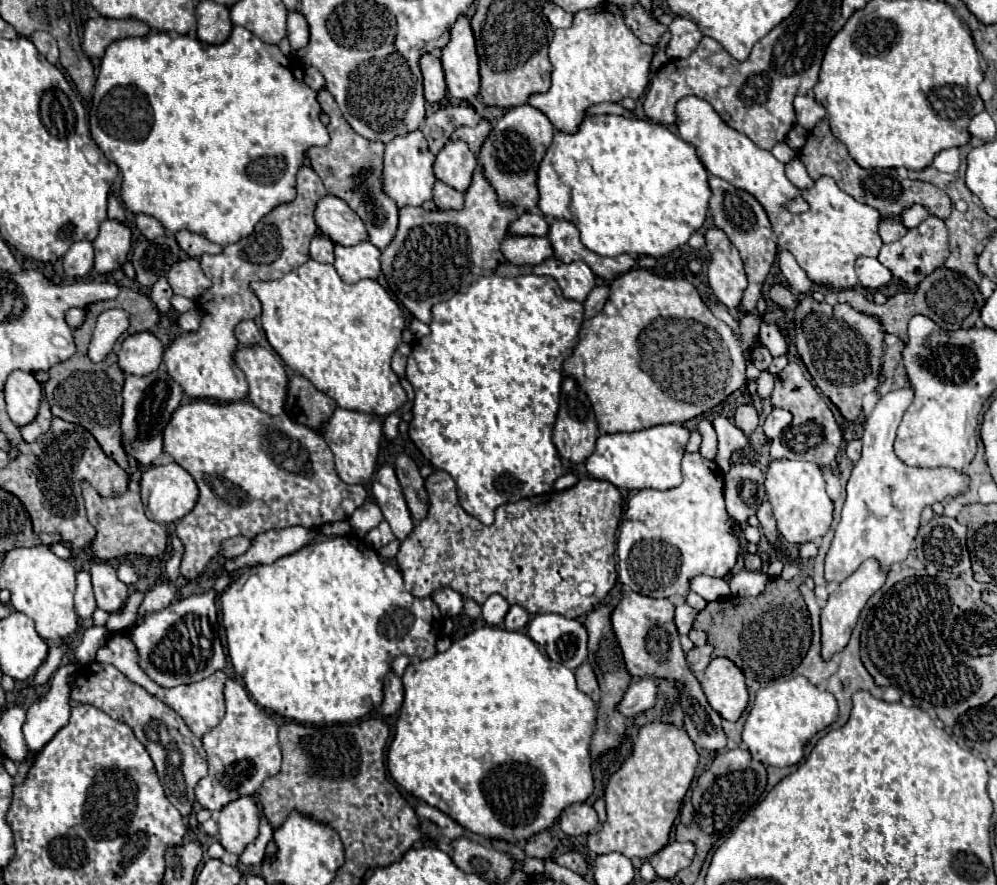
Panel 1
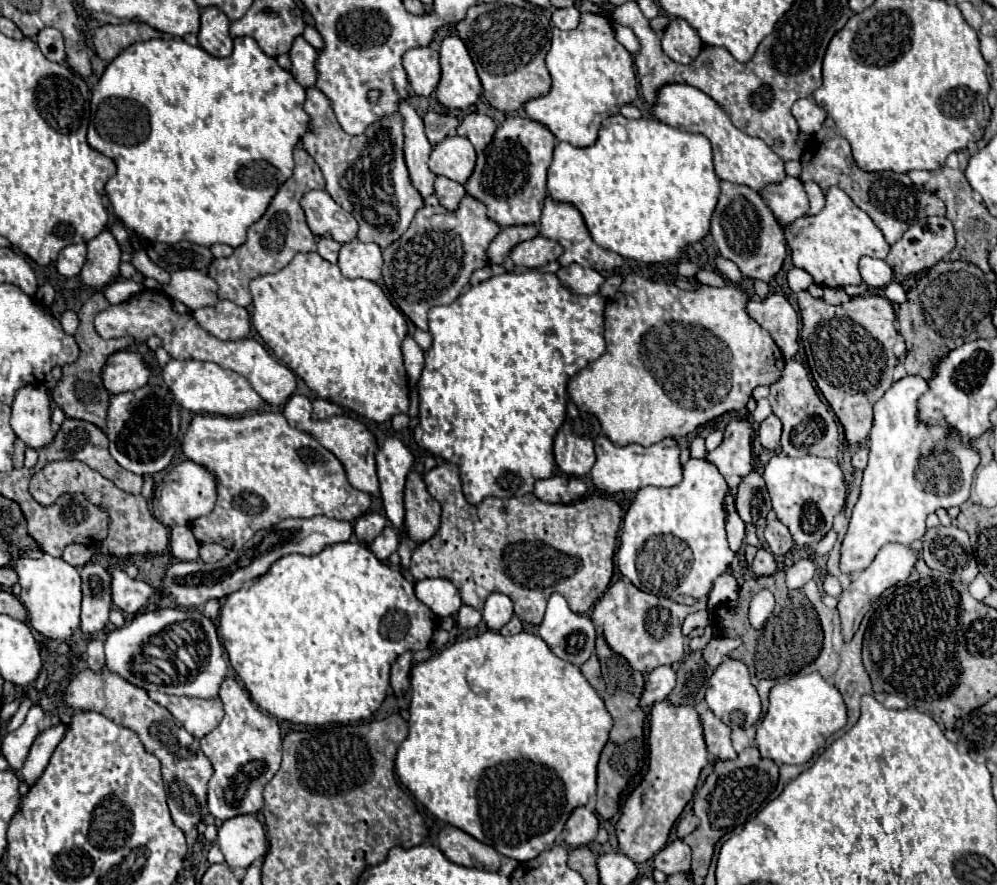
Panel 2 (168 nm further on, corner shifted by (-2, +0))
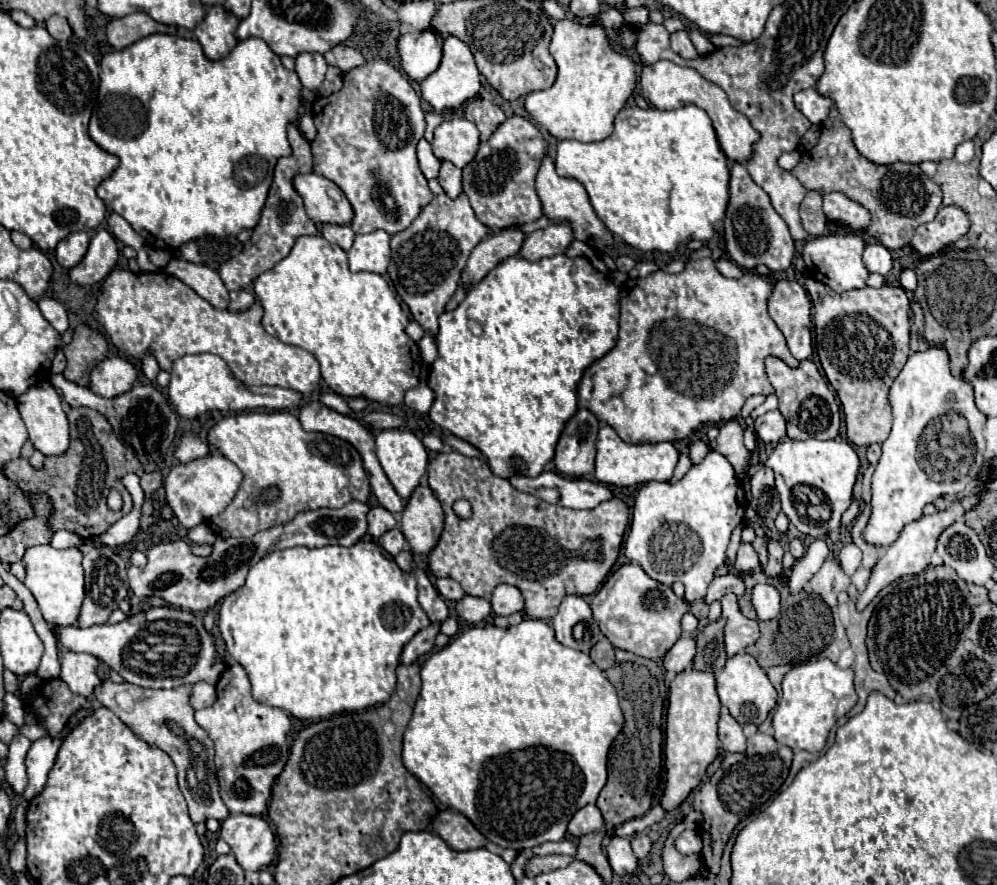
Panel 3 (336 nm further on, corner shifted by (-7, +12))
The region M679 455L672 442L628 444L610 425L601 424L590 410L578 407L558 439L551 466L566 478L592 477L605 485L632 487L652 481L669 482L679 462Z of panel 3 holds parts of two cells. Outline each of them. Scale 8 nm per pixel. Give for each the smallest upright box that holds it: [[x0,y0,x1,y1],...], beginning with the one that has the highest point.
[[551,407,600,478],[592,424,679,486]]

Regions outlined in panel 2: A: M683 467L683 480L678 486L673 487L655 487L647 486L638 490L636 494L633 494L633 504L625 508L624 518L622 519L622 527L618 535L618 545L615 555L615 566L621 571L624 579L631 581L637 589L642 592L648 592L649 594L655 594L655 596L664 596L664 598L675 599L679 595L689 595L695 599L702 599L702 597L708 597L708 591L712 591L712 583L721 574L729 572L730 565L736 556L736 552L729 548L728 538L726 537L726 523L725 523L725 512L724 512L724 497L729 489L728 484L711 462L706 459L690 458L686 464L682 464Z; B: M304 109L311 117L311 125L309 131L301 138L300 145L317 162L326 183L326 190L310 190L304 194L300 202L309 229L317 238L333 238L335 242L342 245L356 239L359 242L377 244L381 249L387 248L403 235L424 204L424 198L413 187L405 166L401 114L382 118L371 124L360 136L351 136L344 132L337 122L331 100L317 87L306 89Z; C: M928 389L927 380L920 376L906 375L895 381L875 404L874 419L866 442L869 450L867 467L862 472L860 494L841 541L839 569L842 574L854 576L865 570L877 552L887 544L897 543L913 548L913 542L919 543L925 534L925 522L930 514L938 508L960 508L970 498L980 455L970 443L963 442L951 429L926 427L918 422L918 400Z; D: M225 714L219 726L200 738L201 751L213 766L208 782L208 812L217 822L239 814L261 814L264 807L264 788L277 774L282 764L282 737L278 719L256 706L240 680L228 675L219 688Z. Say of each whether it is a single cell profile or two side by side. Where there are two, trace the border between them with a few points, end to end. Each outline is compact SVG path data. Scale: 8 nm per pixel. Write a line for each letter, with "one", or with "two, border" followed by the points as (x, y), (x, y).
A: one
B: two, border (325, 191), (357, 222), (356, 239)
C: one
D: one

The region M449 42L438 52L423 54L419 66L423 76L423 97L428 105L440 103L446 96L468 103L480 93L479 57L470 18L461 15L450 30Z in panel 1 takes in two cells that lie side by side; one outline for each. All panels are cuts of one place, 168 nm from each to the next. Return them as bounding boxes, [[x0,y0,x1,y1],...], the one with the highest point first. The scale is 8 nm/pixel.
[[438,15,480,103],[419,52,448,103]]

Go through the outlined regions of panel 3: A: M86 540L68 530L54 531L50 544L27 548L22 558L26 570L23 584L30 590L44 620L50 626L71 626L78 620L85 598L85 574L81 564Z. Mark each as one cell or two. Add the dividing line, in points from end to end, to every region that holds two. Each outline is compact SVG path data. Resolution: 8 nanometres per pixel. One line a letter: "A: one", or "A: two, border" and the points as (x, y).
A: two, border (50, 545), (57, 548), (78, 547), (81, 549)

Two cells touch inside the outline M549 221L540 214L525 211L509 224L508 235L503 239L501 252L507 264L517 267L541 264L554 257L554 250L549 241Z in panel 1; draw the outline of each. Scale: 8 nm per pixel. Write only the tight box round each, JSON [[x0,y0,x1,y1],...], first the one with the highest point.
[[508,211,549,236],[500,235,554,267]]

